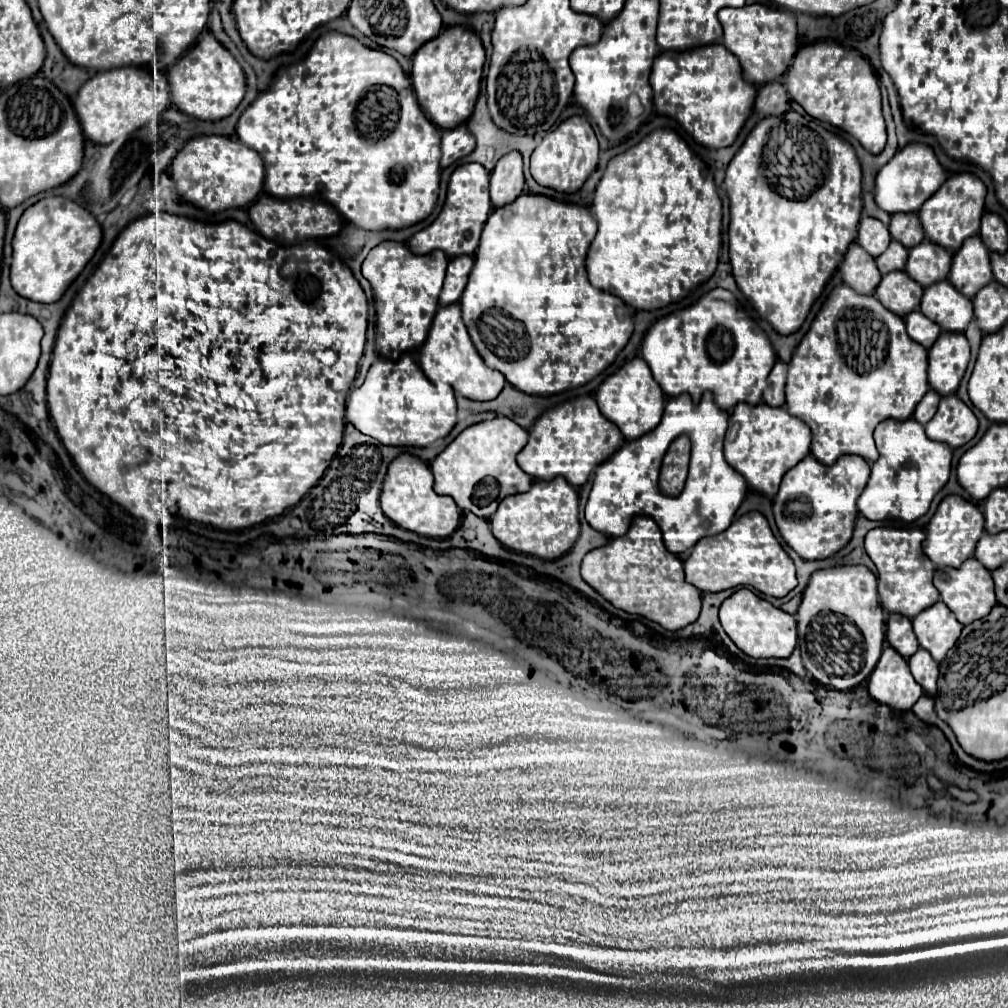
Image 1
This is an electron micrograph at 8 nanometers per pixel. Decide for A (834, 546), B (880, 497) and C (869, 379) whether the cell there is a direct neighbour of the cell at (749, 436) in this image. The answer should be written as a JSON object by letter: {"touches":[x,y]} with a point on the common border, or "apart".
{"A":{"touches":[786,472]},"B":"apart","C":{"touches":[804,423]}}

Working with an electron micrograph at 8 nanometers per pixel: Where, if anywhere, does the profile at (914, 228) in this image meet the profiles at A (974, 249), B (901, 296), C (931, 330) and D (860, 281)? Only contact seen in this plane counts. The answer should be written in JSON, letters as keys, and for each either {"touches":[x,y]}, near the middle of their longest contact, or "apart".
{"A":"apart","B":"apart","C":"apart","D":"apart"}

